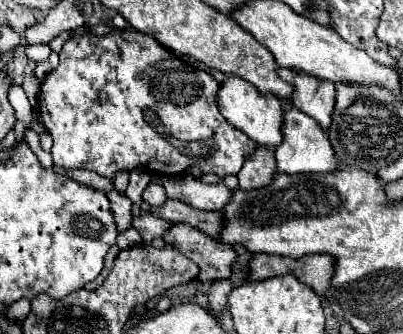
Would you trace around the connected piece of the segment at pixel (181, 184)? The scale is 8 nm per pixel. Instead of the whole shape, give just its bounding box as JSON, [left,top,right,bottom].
[163,174,233,210]

